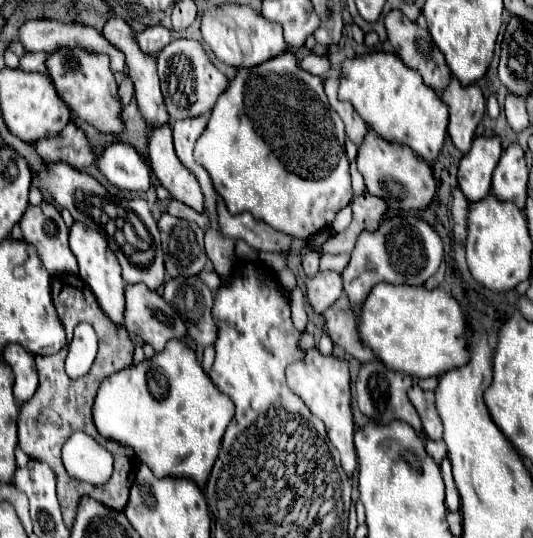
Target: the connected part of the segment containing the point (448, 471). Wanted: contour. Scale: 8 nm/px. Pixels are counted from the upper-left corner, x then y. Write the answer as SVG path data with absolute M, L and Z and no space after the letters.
M444 458L444 460L440 462L440 470L442 470L442 478L445 483L446 507L452 512L460 512L460 496L454 478L452 478L452 468L450 468L450 460L448 460L448 458Z

